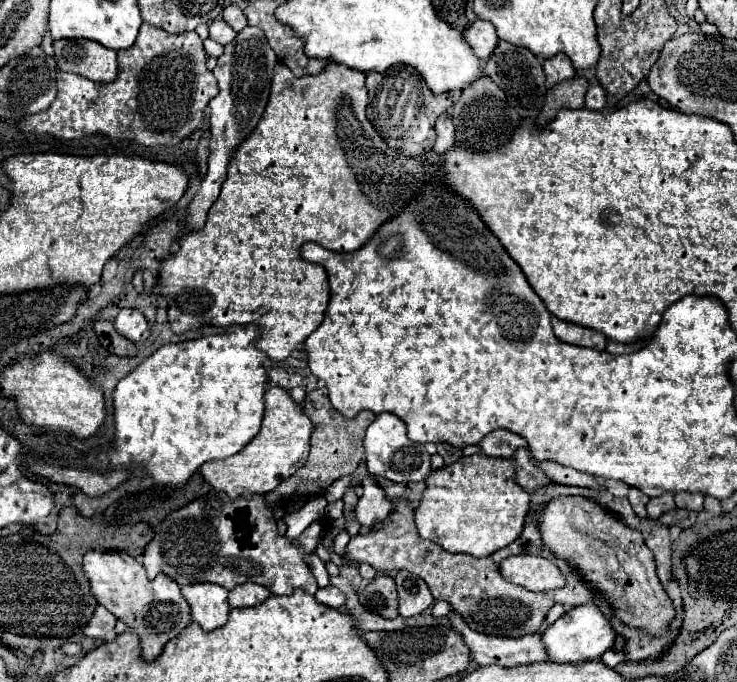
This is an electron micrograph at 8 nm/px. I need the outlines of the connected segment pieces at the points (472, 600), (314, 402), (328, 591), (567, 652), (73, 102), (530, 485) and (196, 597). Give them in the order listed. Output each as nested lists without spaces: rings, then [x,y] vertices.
[[[407,497],[399,499],[399,505],[383,523],[377,523],[365,535],[351,537],[345,559],[369,563],[381,573],[407,569],[419,575],[431,587],[431,593],[437,601],[451,603],[453,611],[459,613],[473,631],[487,635],[523,637],[527,633],[539,631],[547,611],[555,603],[549,593],[533,593],[505,581],[501,577],[499,565],[491,557],[447,553],[433,541],[421,539],[415,527],[415,507],[409,503]]]
[[[319,387],[319,389],[311,391],[311,393],[307,393],[307,397],[303,401],[303,411],[305,411],[305,415],[309,415],[309,419],[313,419],[313,425],[315,425],[315,431],[311,435],[311,453],[307,457],[307,463],[301,469],[297,469],[295,475],[285,479],[285,483],[281,483],[273,493],[265,495],[271,509],[275,507],[277,501],[289,503],[289,501],[293,501],[297,497],[303,497],[305,493],[307,493],[307,499],[311,499],[311,497],[323,493],[339,477],[343,477],[347,473],[355,473],[359,463],[365,463],[363,437],[365,437],[367,427],[377,417],[375,413],[361,411],[355,419],[347,419],[345,415],[341,415],[331,405],[327,387]]]
[[[329,585],[329,587],[325,587],[325,589],[319,589],[317,593],[315,593],[315,597],[321,601],[321,603],[325,603],[325,605],[331,605],[331,607],[341,607],[341,603],[345,603],[345,595],[337,589],[337,587],[333,587],[333,585]]]
[[[595,601],[569,609],[563,617],[559,617],[543,631],[543,643],[553,663],[579,663],[585,659],[599,659],[607,649],[615,645],[615,637],[617,633],[611,621],[599,611]]]
[[[143,23],[141,29],[139,29],[139,37],[135,41],[133,47],[129,49],[123,49],[119,51],[119,79],[113,81],[113,83],[93,83],[85,77],[79,77],[75,73],[59,73],[57,75],[57,97],[55,101],[49,105],[47,111],[41,111],[37,115],[31,115],[31,117],[23,117],[19,123],[21,123],[21,129],[25,133],[35,133],[35,135],[55,135],[55,137],[63,137],[63,139],[77,139],[77,137],[85,137],[85,135],[93,135],[93,133],[103,133],[103,135],[109,135],[109,137],[117,137],[117,139],[127,139],[127,141],[139,141],[141,145],[175,145],[179,143],[181,139],[185,139],[187,135],[191,135],[193,131],[201,129],[203,127],[203,121],[205,121],[205,107],[209,105],[209,101],[217,95],[217,81],[213,77],[213,73],[207,69],[207,53],[205,53],[205,47],[203,47],[203,39],[195,33],[195,31],[187,31],[187,33],[167,33],[151,23]]]
[[[519,449],[517,455],[513,457],[517,461],[517,483],[529,491],[547,487],[551,483],[555,483],[529,455],[527,449]]]
[[[195,583],[181,587],[185,599],[191,605],[191,617],[197,621],[205,631],[213,631],[223,627],[229,617],[229,601],[227,589],[217,583]]]

